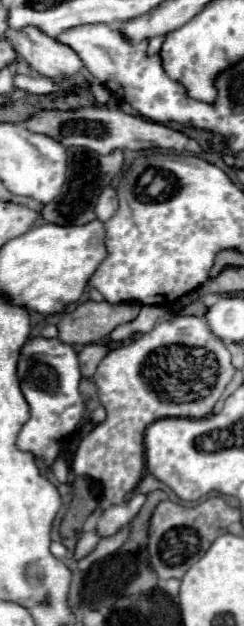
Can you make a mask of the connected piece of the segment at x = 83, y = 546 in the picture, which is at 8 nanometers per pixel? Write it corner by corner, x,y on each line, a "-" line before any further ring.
94,531
82,533
80,539
78,539
78,543
76,543
76,549
74,549
74,559
80,561
84,555
88,555
88,553
96,547
98,541
100,541
100,537
98,537

